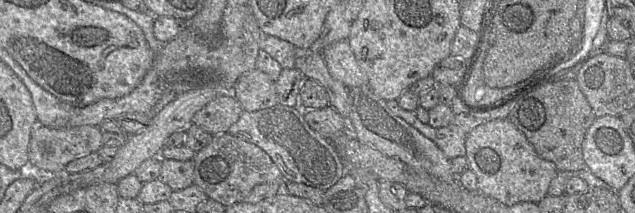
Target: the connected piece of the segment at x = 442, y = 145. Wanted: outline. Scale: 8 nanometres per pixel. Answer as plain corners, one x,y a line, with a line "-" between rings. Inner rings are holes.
397,100
386,101
388,108
398,117
405,120
412,127
417,129
425,137
433,141
445,154
448,159
463,157
466,155
466,136
463,130
451,123
446,127
434,128
429,124
422,123
414,111
402,109

